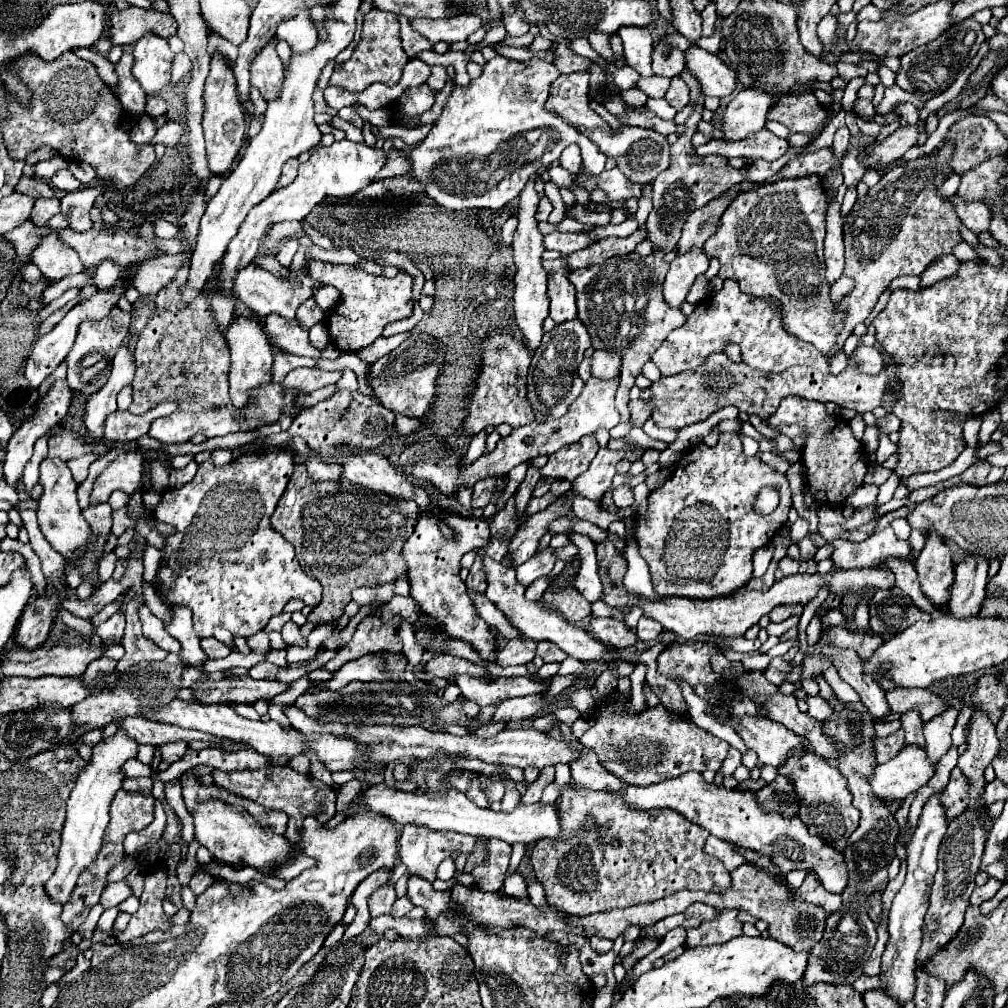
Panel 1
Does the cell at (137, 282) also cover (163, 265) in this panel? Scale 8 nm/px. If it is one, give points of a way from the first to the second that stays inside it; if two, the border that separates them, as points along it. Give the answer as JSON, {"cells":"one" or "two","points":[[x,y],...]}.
{"cells":"one","points":[[150,275]]}

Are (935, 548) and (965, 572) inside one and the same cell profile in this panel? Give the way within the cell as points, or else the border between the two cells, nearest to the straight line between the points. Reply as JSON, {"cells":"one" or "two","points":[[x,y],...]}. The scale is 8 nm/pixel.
{"cells":"two","points":[[945,610],[947,609],[949,599],[951,598],[949,589],[951,589],[952,587],[953,579],[955,576],[955,562]]}

